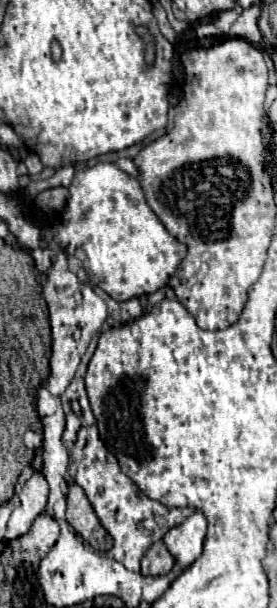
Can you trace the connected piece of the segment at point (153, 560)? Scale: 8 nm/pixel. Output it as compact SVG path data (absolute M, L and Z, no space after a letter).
M159 540L159 542L153 542L153 546L147 550L143 562L141 562L141 572L145 576L161 576L161 574L167 574L171 572L175 564L175 558L171 556L171 552L167 550L165 542Z

